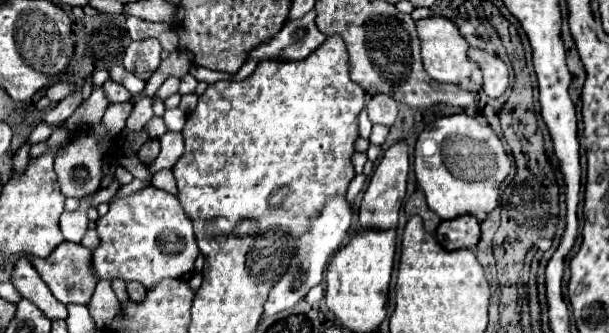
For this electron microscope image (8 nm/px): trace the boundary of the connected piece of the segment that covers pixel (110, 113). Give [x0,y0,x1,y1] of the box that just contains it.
[103,103,131,135]

